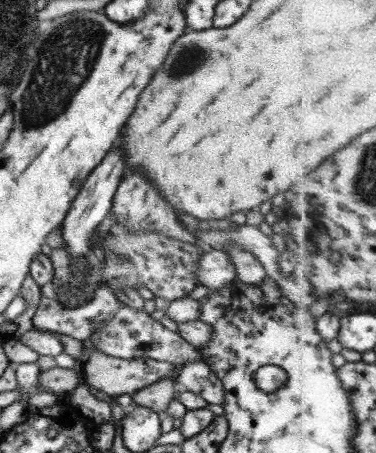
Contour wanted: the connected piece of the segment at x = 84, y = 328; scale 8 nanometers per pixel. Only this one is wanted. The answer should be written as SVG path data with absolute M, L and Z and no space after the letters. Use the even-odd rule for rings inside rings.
M101 282L93 291L93 298L79 307L73 307L71 309L61 307L57 300L45 297L42 295L42 292L40 299L38 307L32 316L32 326L40 331L65 334L83 343L86 342L86 338L92 334L97 325L102 325L105 321L112 318L115 311L122 305L115 298L112 291L107 286L103 286Z

